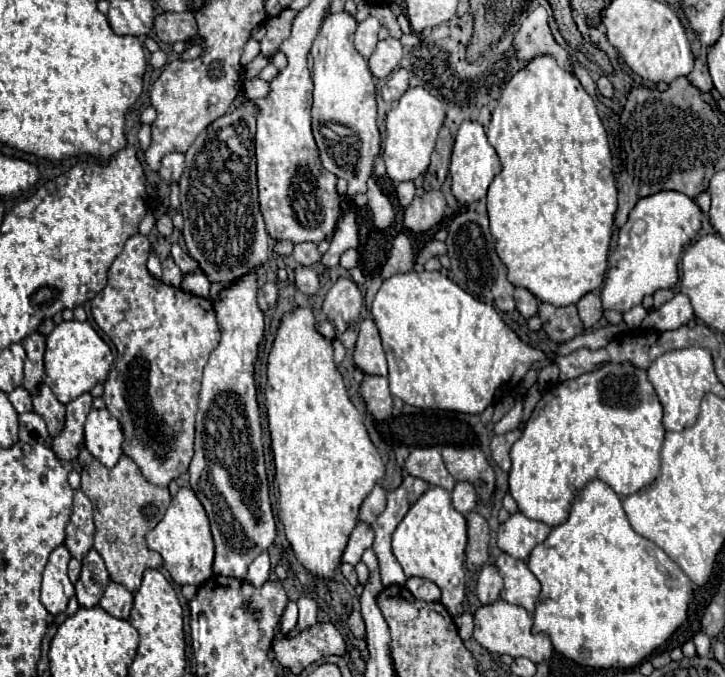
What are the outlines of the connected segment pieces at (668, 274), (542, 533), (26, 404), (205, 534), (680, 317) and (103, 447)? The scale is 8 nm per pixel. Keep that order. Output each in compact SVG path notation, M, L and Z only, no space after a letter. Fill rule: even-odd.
M659 191L641 199L619 231L617 247L609 257L609 271L601 289L603 309L627 313L631 307L639 305L645 295L671 289L679 279L677 265L681 251L699 233L701 217L697 203L677 191Z
M513 513L497 531L497 547L515 559L527 559L537 543L543 543L551 527L525 517L523 513Z
M17 387L17 389L9 395L9 401L11 401L11 405L15 407L17 413L31 411L31 395L29 395L29 391L23 389L23 387Z
M181 487L179 493L173 497L169 509L165 511L163 519L157 523L153 531L147 533L147 547L157 551L171 579L179 585L195 585L199 587L205 579L213 575L213 539L209 531L209 519L205 515L203 505L195 497L189 487Z
M677 293L661 309L649 311L649 315L643 319L643 327L655 331L673 331L679 329L681 325L687 325L691 317L693 317L693 307L689 303L689 297Z
M93 409L85 421L85 447L105 467L113 467L121 457L123 431L107 409Z

